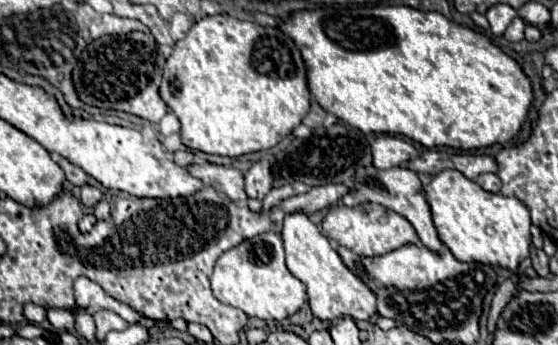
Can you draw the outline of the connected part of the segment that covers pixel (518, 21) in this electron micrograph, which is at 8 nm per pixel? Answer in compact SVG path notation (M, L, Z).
M516 16L516 18L510 22L508 30L504 32L504 38L506 38L508 42L520 42L520 40L524 38L524 20Z

